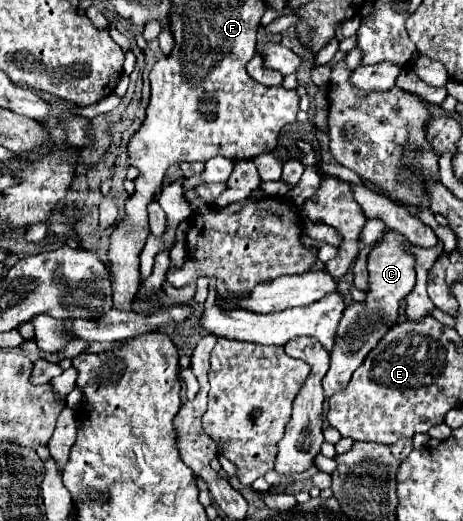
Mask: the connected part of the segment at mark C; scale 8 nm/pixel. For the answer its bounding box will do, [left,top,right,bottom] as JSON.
[322,230,416,398]

